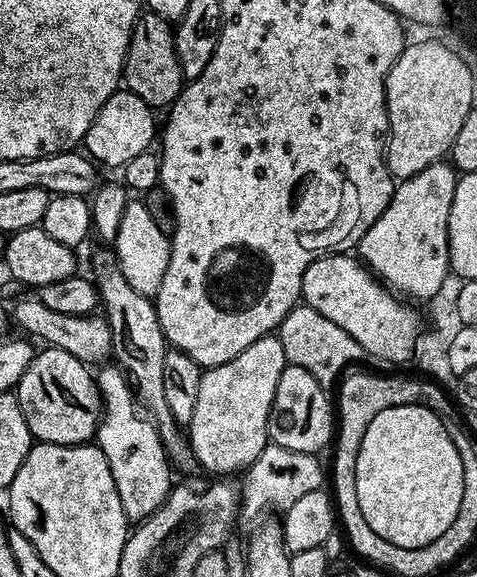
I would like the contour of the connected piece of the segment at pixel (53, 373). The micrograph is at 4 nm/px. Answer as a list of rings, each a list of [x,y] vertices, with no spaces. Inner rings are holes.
[[[49,347],[35,352],[34,362],[24,371],[18,380],[16,392],[20,411],[24,411],[24,419],[28,423],[28,431],[35,442],[47,445],[84,445],[97,434],[98,423],[102,419],[102,396],[98,390],[95,374],[76,355],[68,355],[68,351]]]

